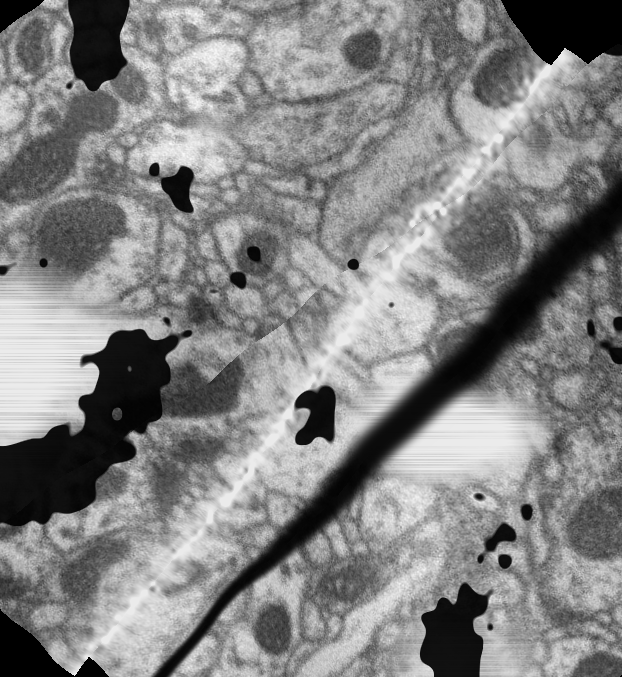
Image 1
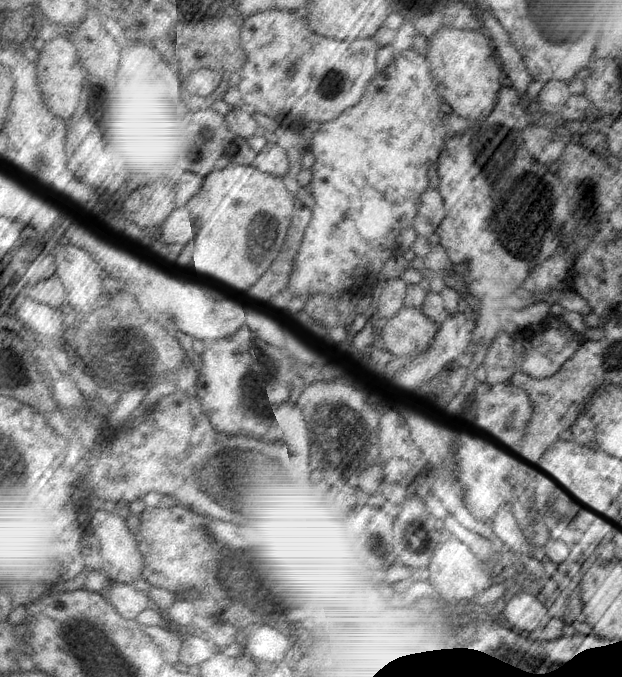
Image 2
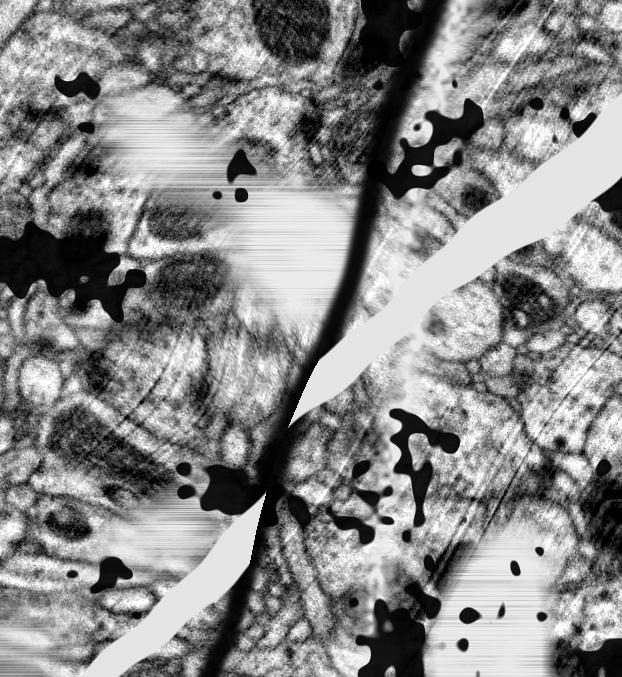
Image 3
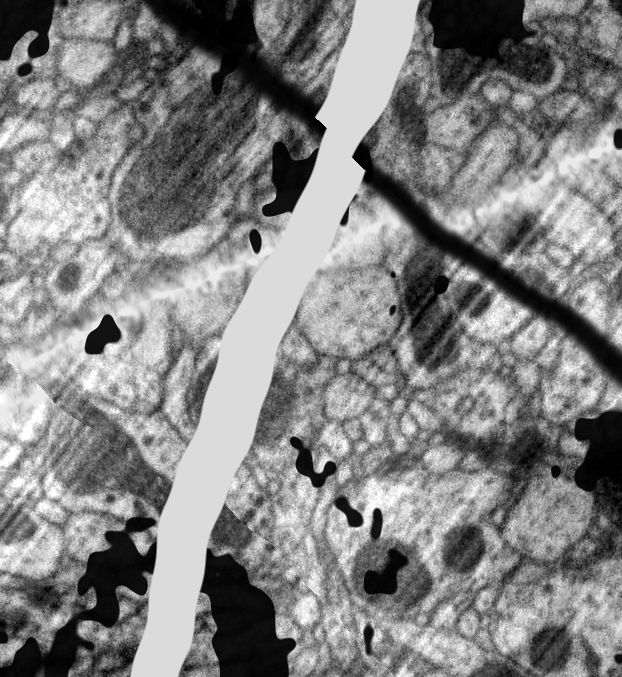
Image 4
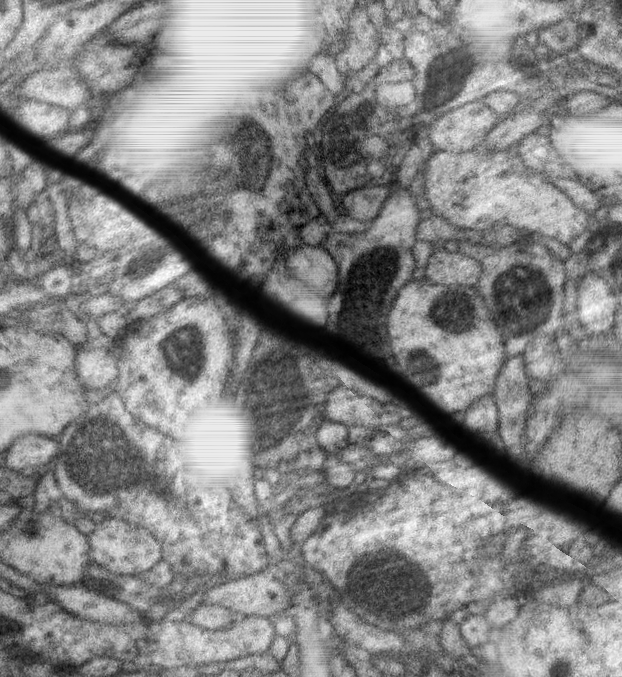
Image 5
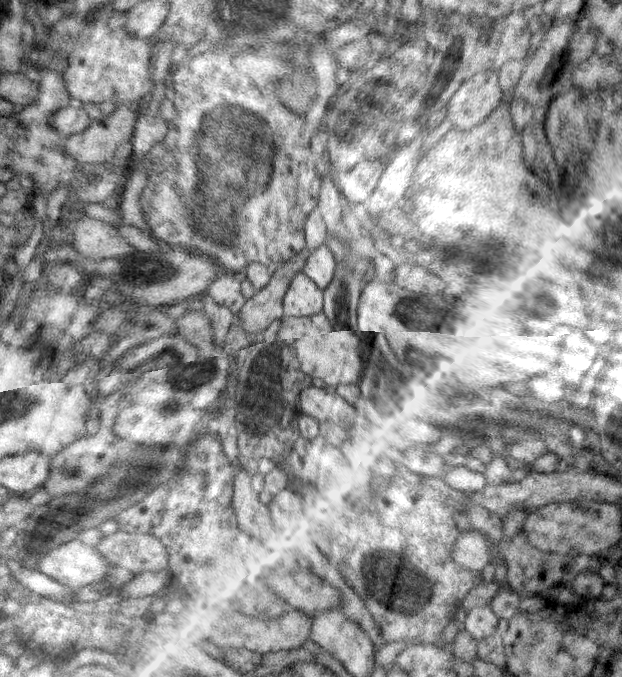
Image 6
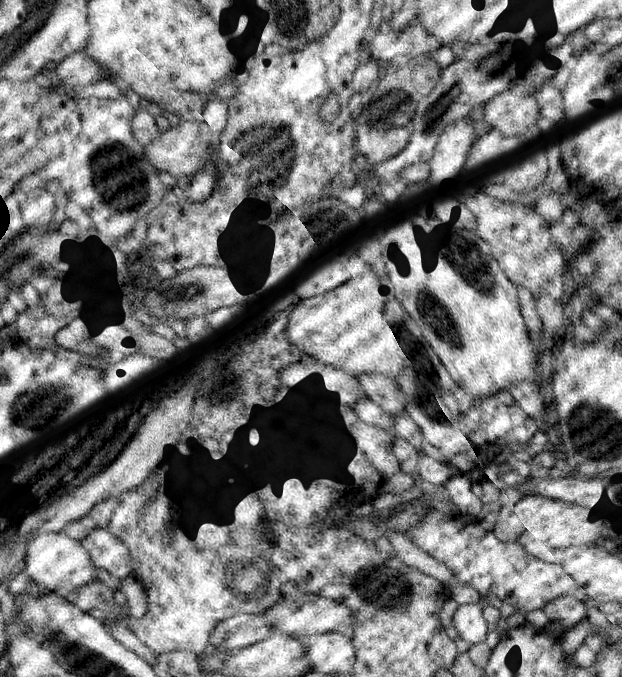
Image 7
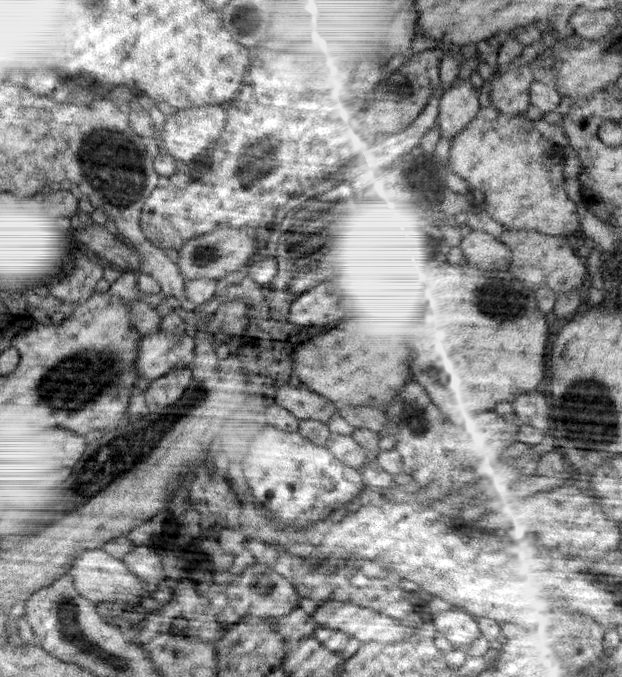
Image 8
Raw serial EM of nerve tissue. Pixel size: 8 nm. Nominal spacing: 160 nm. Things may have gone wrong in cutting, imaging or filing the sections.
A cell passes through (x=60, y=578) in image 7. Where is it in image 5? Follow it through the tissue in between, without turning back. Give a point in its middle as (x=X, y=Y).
(x=54, y=552)

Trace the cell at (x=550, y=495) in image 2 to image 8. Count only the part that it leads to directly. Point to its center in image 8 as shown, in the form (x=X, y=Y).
(x=145, y=562)

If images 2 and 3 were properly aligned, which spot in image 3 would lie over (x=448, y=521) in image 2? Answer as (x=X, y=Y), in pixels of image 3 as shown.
(x=65, y=395)

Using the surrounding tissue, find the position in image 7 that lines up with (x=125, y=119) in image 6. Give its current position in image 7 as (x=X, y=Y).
(x=185, y=137)

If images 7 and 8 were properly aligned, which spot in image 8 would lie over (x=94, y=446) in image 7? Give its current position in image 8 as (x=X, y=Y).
(x=121, y=470)

